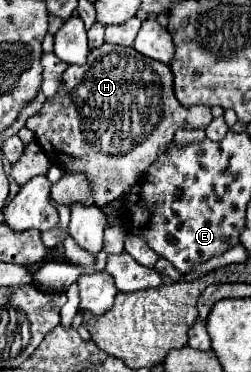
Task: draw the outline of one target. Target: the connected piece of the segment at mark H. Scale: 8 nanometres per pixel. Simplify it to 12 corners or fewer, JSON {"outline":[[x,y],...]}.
{"outline":[[104,43],[26,127],[94,203],[124,195],[176,129],[170,65]]}

